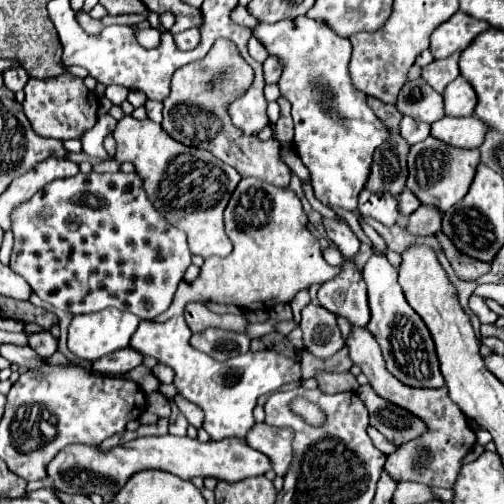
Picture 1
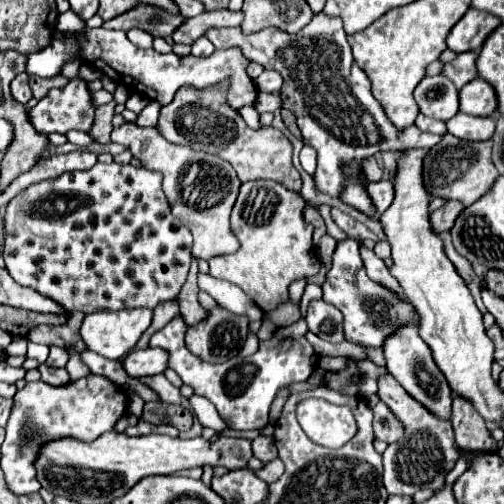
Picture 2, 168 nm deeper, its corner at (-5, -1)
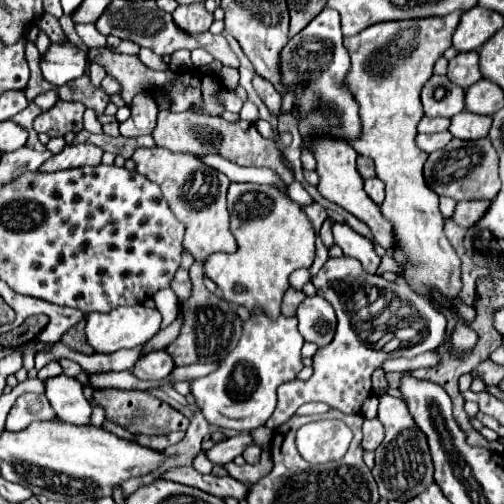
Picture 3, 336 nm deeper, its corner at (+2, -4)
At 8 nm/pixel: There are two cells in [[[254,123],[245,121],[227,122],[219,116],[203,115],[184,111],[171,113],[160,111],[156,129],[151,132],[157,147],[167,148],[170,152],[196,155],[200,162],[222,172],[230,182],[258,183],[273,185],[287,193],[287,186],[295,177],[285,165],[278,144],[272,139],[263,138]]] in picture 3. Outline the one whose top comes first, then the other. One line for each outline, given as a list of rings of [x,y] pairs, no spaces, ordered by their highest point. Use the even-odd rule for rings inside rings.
[[[168,110],[158,113],[157,126],[151,132],[151,136],[157,147],[167,148],[170,152],[190,153],[198,156],[216,154],[243,167],[272,169],[287,186],[290,186],[295,177],[285,165],[278,144],[272,139],[263,138],[256,129],[254,123],[241,120],[227,122],[219,116],[203,115],[190,110],[180,113],[171,113]]]
[[[208,154],[207,156],[198,156],[200,162],[208,165],[210,168],[214,168],[217,172],[222,172],[228,177],[230,182],[238,183],[258,183],[273,185],[280,189],[280,191],[287,193],[287,184],[268,168],[256,168],[256,167],[243,167],[239,164],[230,162],[222,158],[220,155]]]

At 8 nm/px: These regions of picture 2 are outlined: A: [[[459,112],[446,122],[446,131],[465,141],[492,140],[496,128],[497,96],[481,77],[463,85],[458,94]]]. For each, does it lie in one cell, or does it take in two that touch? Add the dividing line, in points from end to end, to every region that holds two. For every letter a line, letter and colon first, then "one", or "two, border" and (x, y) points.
A: two, border (459, 112), (478, 116), (494, 116)

